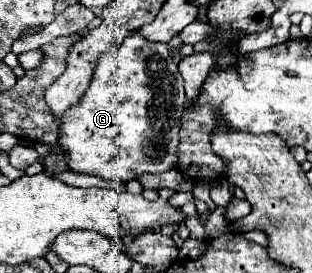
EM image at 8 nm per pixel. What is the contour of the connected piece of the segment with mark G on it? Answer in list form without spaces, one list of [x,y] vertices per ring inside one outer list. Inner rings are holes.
[[[136,30],[136,34],[130,34],[120,46],[116,46],[116,50],[100,56],[94,78],[88,90],[82,94],[80,104],[72,110],[66,110],[60,120],[58,142],[68,152],[68,168],[78,174],[94,174],[122,184],[134,180],[144,172],[160,174],[164,170],[170,170],[176,162],[176,148],[180,142],[178,122],[184,106],[184,80],[172,60],[168,44],[148,42],[140,34],[140,30]]]

